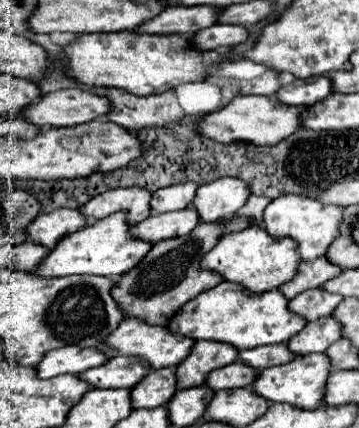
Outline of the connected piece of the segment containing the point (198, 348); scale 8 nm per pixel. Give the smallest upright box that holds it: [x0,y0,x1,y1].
[177,341,239,389]

